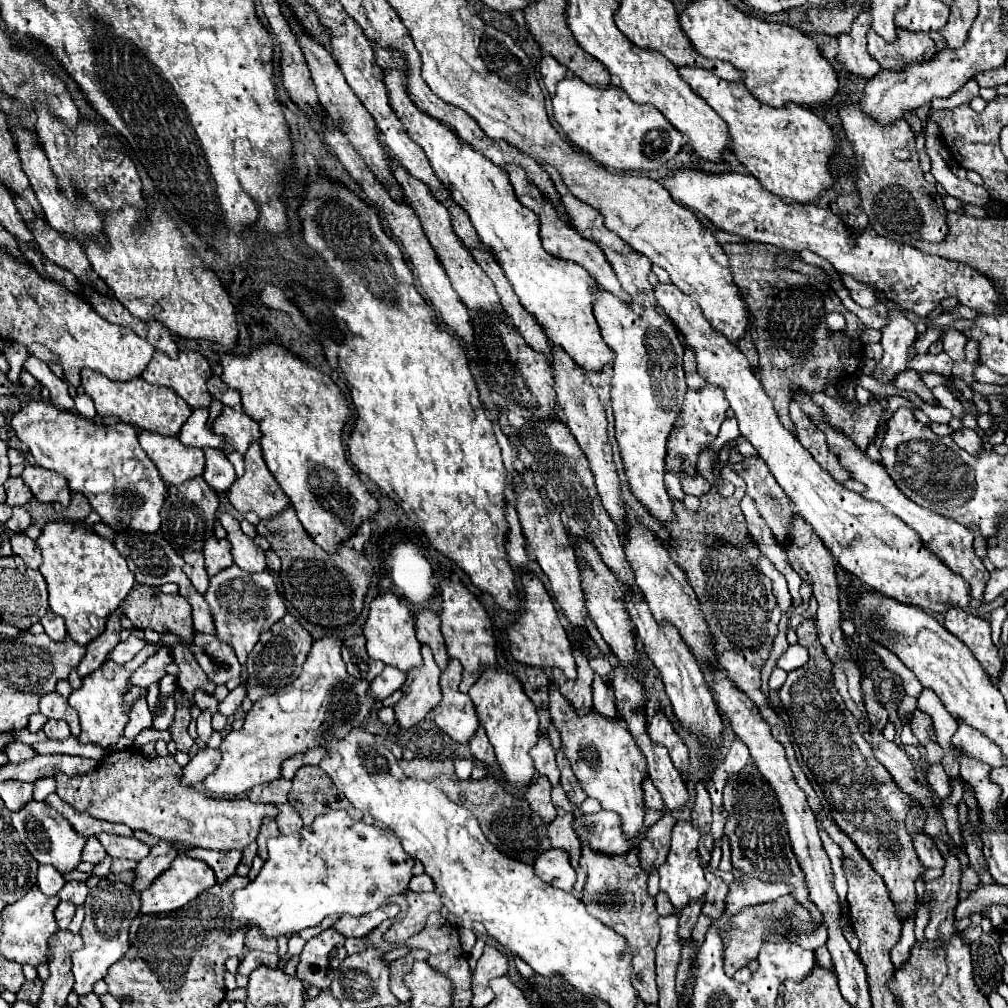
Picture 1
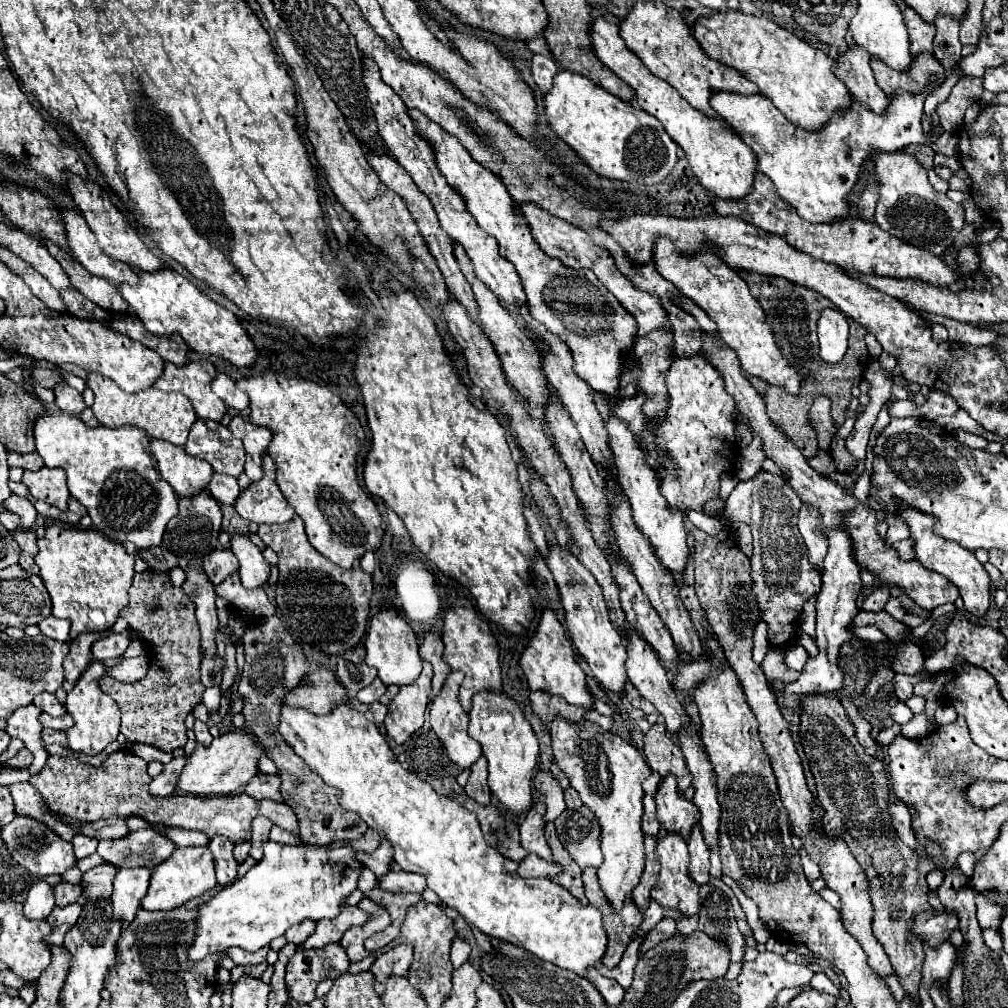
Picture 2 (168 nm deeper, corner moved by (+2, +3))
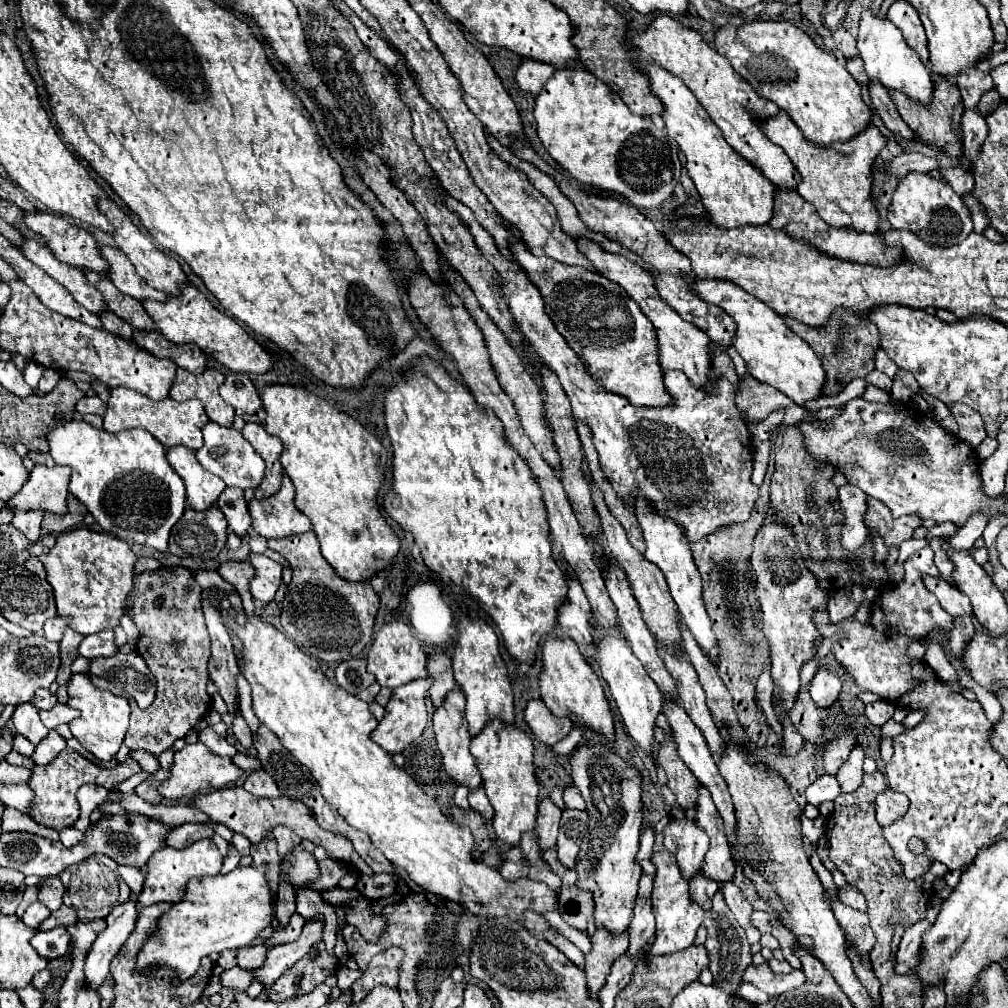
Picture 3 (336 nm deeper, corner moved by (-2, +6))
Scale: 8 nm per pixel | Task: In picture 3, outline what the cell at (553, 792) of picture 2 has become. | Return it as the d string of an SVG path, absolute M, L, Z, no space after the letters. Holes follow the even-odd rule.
M549 797L541 799L539 811L537 811L537 823L535 823L535 831L539 835L541 849L553 847L553 843L557 841L559 819L561 819L561 809Z

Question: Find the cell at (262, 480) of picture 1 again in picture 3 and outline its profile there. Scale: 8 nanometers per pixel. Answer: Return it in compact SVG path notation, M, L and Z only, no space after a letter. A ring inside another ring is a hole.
M283 475L281 489L267 499L251 499L251 527L265 539L299 535L311 529L311 521L295 507L295 489L287 475Z

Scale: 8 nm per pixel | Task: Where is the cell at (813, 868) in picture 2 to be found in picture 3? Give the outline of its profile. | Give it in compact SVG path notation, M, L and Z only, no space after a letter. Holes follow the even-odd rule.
M819 815L814 819L805 816L801 817L801 827L803 835L811 844L816 843L825 834L825 819Z

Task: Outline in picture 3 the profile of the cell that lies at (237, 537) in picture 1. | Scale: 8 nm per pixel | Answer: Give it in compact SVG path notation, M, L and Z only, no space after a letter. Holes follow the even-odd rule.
M249 553L249 561L255 567L255 577L251 579L251 595L261 603L273 601L281 583L281 565L263 553Z

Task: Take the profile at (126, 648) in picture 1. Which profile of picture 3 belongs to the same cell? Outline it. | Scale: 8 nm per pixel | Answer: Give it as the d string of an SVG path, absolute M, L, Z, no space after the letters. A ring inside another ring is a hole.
M101 631L101 633L95 633L95 635L87 635L79 645L79 655L87 657L87 659L111 657L117 651L119 649L115 645L115 633L113 631Z

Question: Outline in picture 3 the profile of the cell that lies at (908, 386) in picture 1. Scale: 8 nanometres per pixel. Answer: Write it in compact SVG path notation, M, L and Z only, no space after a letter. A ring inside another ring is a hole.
M955 403L949 407L949 413L951 417L959 423L959 437L963 441L967 441L971 445L971 449L975 449L985 437L985 429L983 429L983 423L981 423L981 417L967 405L961 405L961 403Z

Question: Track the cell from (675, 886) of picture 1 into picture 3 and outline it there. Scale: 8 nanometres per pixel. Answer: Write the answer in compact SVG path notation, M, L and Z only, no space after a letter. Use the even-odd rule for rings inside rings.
M655 851L653 853L653 863L657 867L655 873L655 887L653 887L653 915L657 921L657 939L653 943L653 947L649 949L649 953L653 955L667 955L667 953L675 953L675 951L683 951L689 945L693 945L695 941L695 933L699 929L699 925L703 923L703 907L691 899L689 895L689 881L683 879L679 865L675 863L675 855L671 855L669 851Z

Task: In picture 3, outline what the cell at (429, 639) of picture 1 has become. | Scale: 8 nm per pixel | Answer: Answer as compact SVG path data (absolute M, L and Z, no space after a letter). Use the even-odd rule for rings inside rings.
M433 653L427 661L427 671L435 679L429 689L429 697L431 697L433 705L439 707L439 705L443 705L445 693L457 687L455 677L453 677L453 669L451 669L451 659L443 653Z

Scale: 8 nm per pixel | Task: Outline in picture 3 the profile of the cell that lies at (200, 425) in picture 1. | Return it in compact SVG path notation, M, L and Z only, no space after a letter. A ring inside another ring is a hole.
M209 421L203 427L203 447L195 451L195 455L197 455L197 461L207 471L219 475L229 487L239 487L239 489L259 487L263 471L265 471L263 457L257 451L253 451L251 443L247 443L247 439L243 439L239 431L235 431L233 427L219 427L213 421Z

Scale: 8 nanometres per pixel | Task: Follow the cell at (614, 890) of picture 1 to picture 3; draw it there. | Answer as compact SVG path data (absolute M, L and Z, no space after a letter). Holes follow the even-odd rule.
M599 927L591 941L593 949L585 957L585 973L591 995L597 995L611 971L611 963L627 951L627 931L623 931L623 935L611 935L611 931Z

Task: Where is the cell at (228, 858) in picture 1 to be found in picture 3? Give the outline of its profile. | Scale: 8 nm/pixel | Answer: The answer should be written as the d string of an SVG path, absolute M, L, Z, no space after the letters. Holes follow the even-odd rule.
M229 843L229 851L227 851L225 859L223 859L223 867L221 867L221 873L225 875L225 873L229 873L229 871L237 869L237 865L239 865L239 859L241 859L241 855L235 851L233 843Z

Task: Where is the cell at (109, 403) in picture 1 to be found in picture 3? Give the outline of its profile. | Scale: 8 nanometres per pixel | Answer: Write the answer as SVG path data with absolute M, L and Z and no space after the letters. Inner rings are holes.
M113 387L113 389L109 389L109 393L111 393L111 397L107 401L107 411L103 415L105 431L119 433L123 429L141 427L141 429L149 431L155 439L159 439L165 447L185 445L189 449L199 449L203 445L201 429L209 419L205 415L203 403L199 403L199 399L179 403L179 401L173 401L171 397L167 397L161 401L153 401L127 387Z

